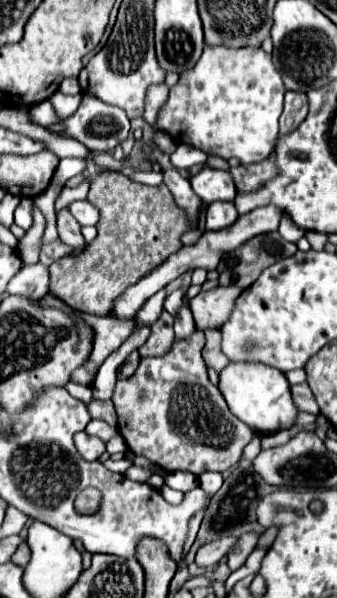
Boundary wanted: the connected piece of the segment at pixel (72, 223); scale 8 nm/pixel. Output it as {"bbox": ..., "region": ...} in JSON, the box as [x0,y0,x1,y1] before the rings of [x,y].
{"bbox":[58,207,86,249],"region":[[[64,207],[62,211],[58,211],[58,235],[72,249],[86,247],[86,243],[82,239],[82,233],[80,233],[80,223],[72,217],[72,213],[68,211],[68,207]]]}

